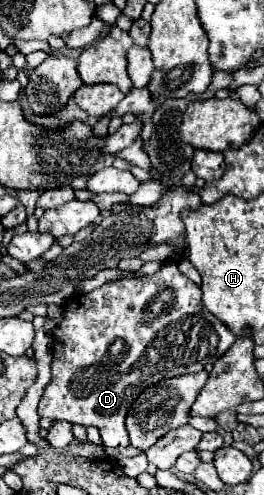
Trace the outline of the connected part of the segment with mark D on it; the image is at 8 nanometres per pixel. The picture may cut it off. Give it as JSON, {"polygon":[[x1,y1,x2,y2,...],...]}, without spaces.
{"polygon":[[165,262,153,276,139,280,115,280,89,292,75,294,65,304,63,320,53,328,51,382,39,400,39,416,65,420,81,426,95,426,107,446,129,446,125,416,135,398,151,384,165,378,201,372,205,364,219,360,235,342,235,334,203,308,201,288,183,276,177,262]]}

